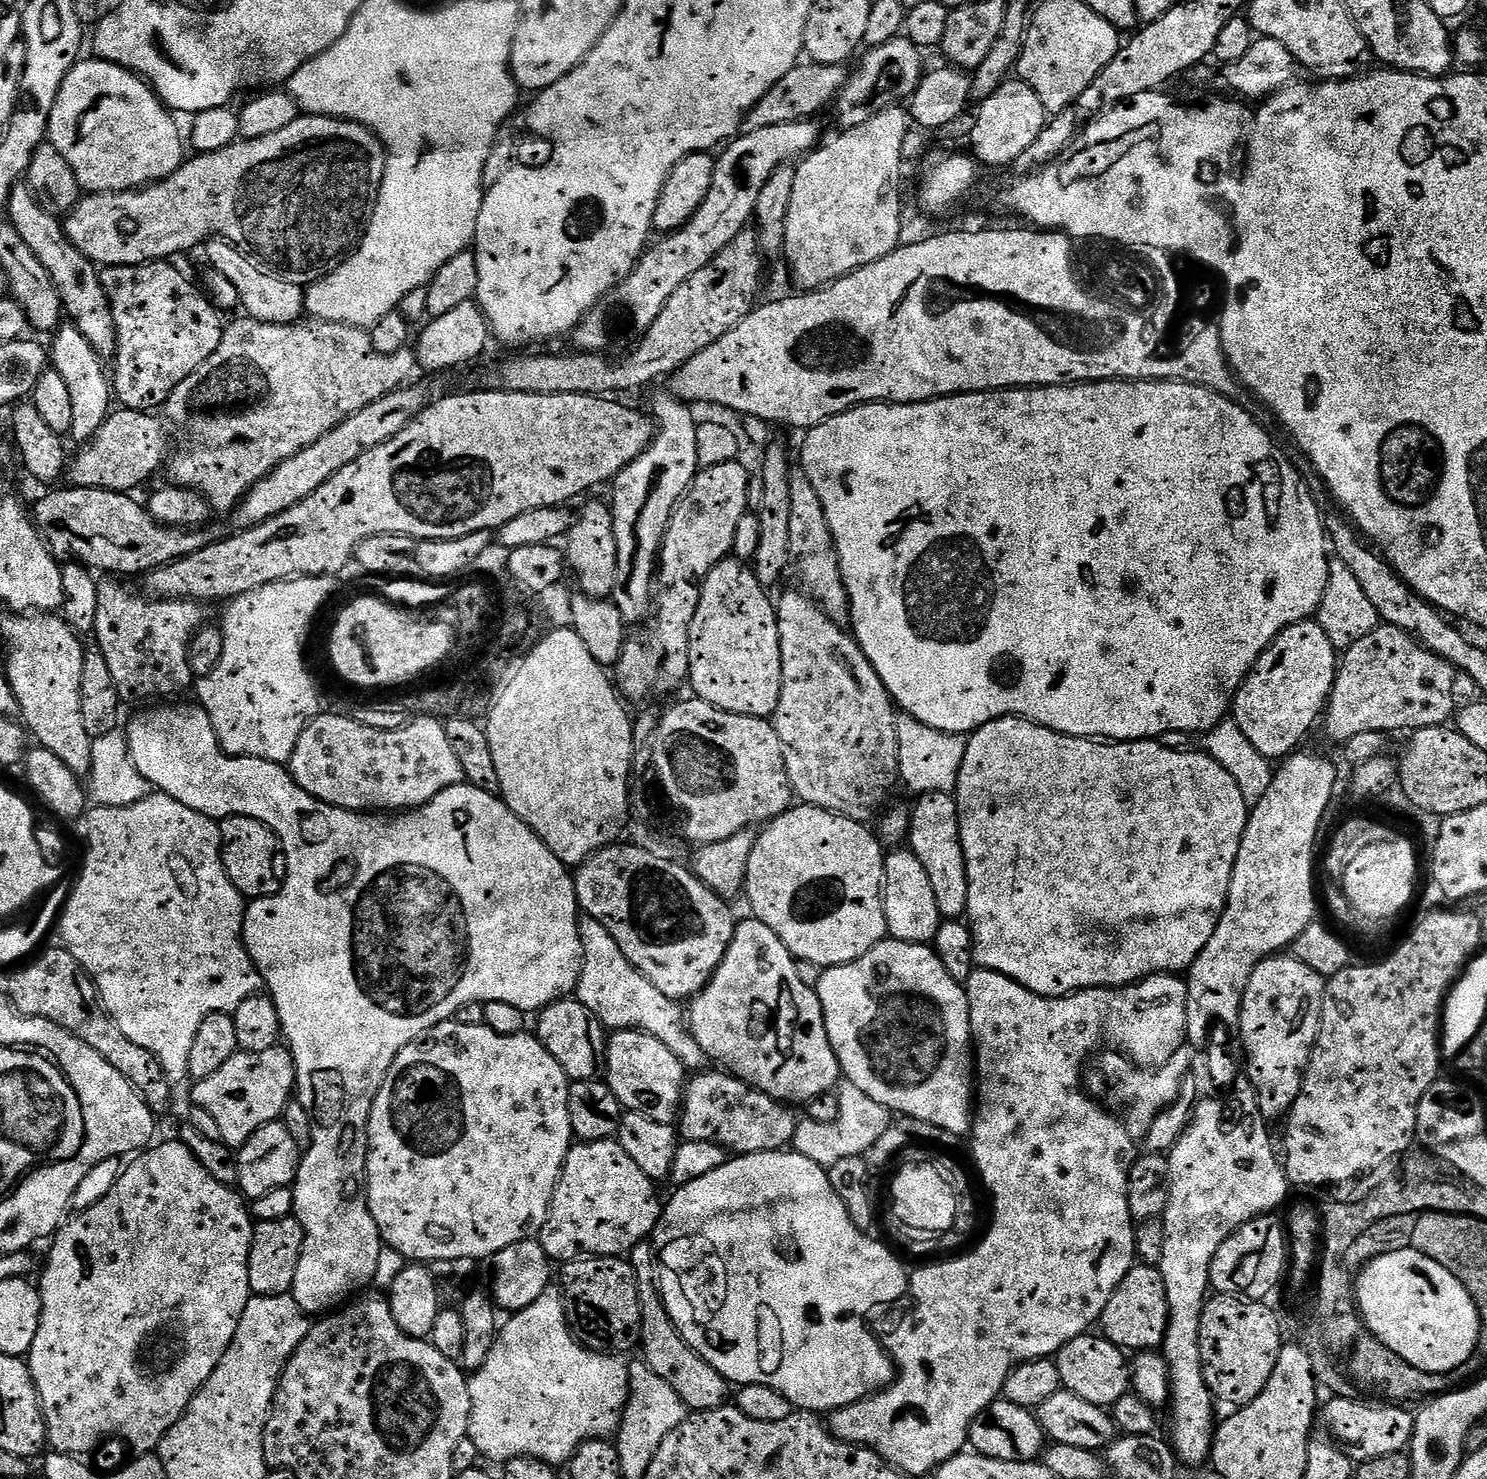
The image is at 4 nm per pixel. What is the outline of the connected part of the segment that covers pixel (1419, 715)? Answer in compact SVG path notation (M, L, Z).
M1381 623L1366 637L1347 648L1336 669L1336 681L1328 697L1326 711L1322 716L1322 728L1337 746L1347 744L1354 734L1371 732L1404 732L1418 728L1439 728L1447 725L1458 711L1456 704L1456 679L1458 673L1448 660L1443 660L1410 634L1398 630L1398 626Z

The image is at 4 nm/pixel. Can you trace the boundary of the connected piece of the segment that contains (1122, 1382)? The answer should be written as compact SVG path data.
M1085 1334L1066 1342L1054 1359L1058 1366L1061 1385L1067 1391L1078 1394L1078 1398L1086 1398L1086 1402L1101 1406L1111 1406L1118 1398L1129 1395L1132 1383L1130 1360L1127 1360L1125 1349L1111 1344L1102 1334Z

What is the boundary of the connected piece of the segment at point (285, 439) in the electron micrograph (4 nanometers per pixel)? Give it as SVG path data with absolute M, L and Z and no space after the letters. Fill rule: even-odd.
M251 318L243 319L236 320L233 324L231 321L225 327L222 342L218 342L218 350L214 350L214 354L210 354L210 358L206 358L206 362L202 362L202 366L198 366L198 370L194 370L194 374L190 374L190 378L186 378L186 382L178 385L178 390L174 390L174 394L170 394L170 398L162 409L163 415L168 415L172 419L173 426L180 431L177 436L174 436L174 451L166 464L166 473L168 472L169 478L172 479L169 481L173 485L189 488L191 492L196 492L199 496L204 497L213 513L231 513L232 509L243 500L244 495L261 478L269 476L278 465L286 462L294 454L298 454L304 448L318 442L318 438L322 438L322 434L334 430L334 426L338 426L358 410L370 406L370 402L407 385L413 379L412 371L417 371L418 368L416 354L411 347L398 350L394 354L382 354L378 350L374 350L371 331L366 328L355 328L349 324L326 322L315 318L309 319L307 321L309 324L304 324L305 322L271 324L270 322L258 322Z

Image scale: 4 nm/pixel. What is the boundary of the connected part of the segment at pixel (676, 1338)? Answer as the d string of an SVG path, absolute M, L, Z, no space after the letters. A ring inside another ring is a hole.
M645 1306L642 1310L642 1360L648 1364L650 1370L663 1381L668 1382L674 1388L674 1393L678 1394L678 1398L688 1410L692 1412L709 1412L715 1408L725 1407L730 1400L730 1392L728 1396L728 1388L730 1389L729 1381L725 1380L722 1374L718 1374L718 1370L714 1370L707 1362L702 1359L698 1353L693 1350L687 1342L682 1338L682 1334L674 1326L674 1322L670 1318L670 1314L663 1306Z

